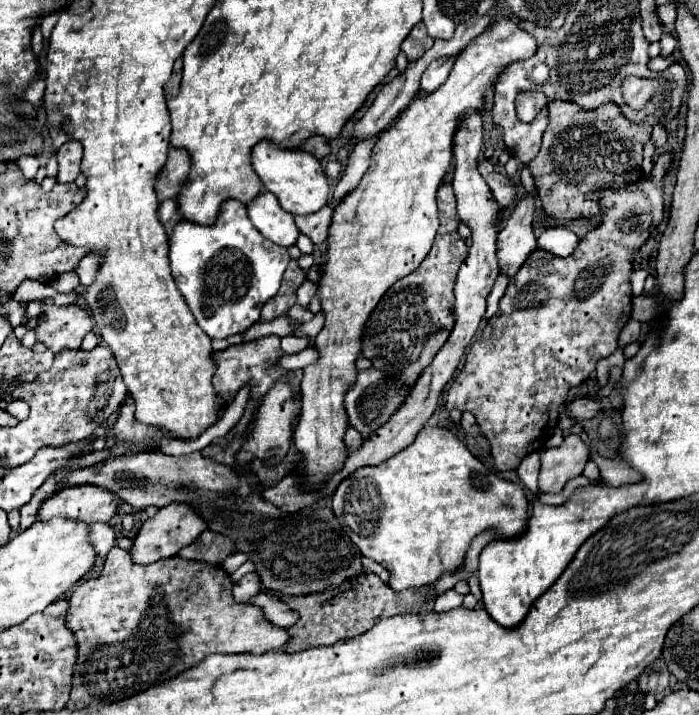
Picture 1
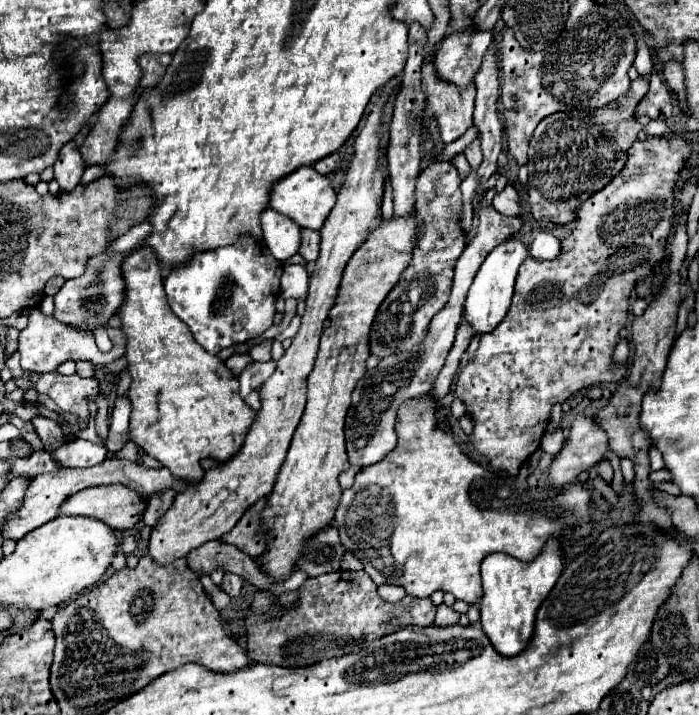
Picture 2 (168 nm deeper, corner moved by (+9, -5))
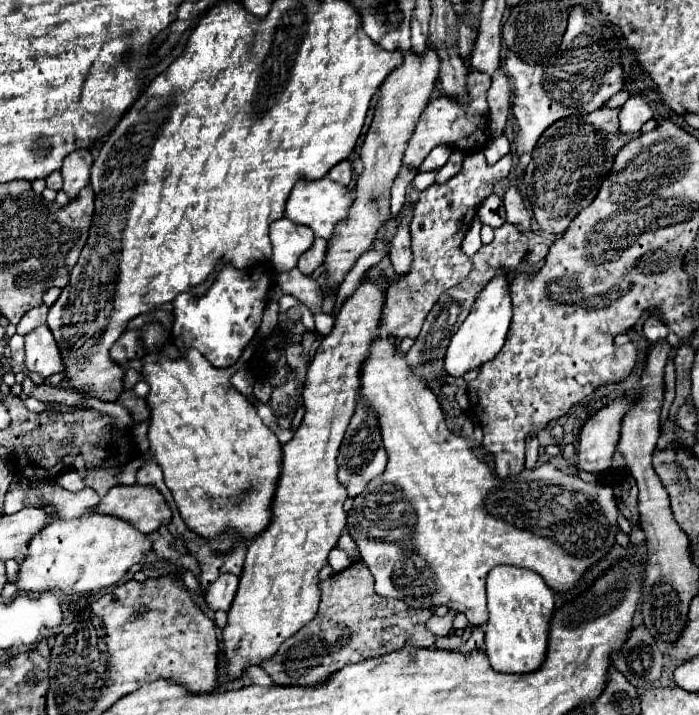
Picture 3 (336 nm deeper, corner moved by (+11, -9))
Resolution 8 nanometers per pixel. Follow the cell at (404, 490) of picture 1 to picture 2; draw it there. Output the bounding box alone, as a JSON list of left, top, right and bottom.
[334,395,594,603]

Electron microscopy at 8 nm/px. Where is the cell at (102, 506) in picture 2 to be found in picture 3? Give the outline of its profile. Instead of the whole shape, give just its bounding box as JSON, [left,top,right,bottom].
[96,485,172,533]

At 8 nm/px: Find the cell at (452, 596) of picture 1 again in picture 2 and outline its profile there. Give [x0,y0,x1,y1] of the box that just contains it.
[434,605,458,627]

